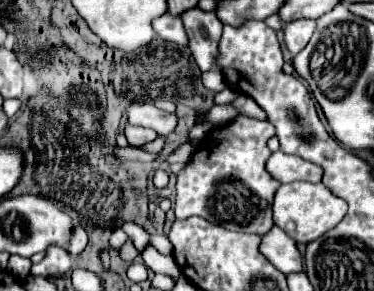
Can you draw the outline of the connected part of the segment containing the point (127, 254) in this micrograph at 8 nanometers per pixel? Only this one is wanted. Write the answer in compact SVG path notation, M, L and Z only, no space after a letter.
M127 239L127 241L125 241L117 251L119 251L121 259L123 259L123 261L127 261L127 263L135 261L135 257L139 255L139 251L135 249L135 245L133 245L133 241L131 241L131 239Z

